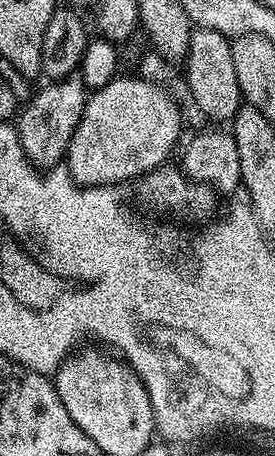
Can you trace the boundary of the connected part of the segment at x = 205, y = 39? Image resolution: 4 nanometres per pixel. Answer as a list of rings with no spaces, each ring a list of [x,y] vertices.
[[[195,29],[190,35],[188,52],[184,59],[184,77],[200,112],[214,124],[229,123],[244,104],[240,84],[236,80],[236,64],[232,64],[231,39],[220,32]]]

